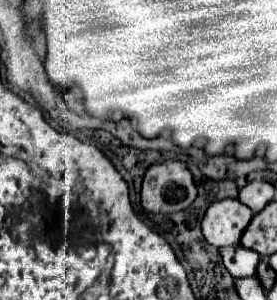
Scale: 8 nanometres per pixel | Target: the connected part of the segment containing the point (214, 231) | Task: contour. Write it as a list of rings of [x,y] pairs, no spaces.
[[[222,199],[208,207],[202,219],[202,231],[214,247],[238,247],[244,229],[252,219],[252,211],[240,199]]]

